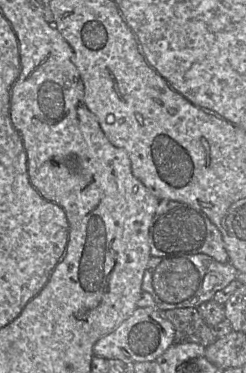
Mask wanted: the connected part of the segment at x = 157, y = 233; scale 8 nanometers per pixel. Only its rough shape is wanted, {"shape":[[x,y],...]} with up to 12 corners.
{"shape":[[159,201],[153,257],[229,261],[222,234],[192,206]]}

